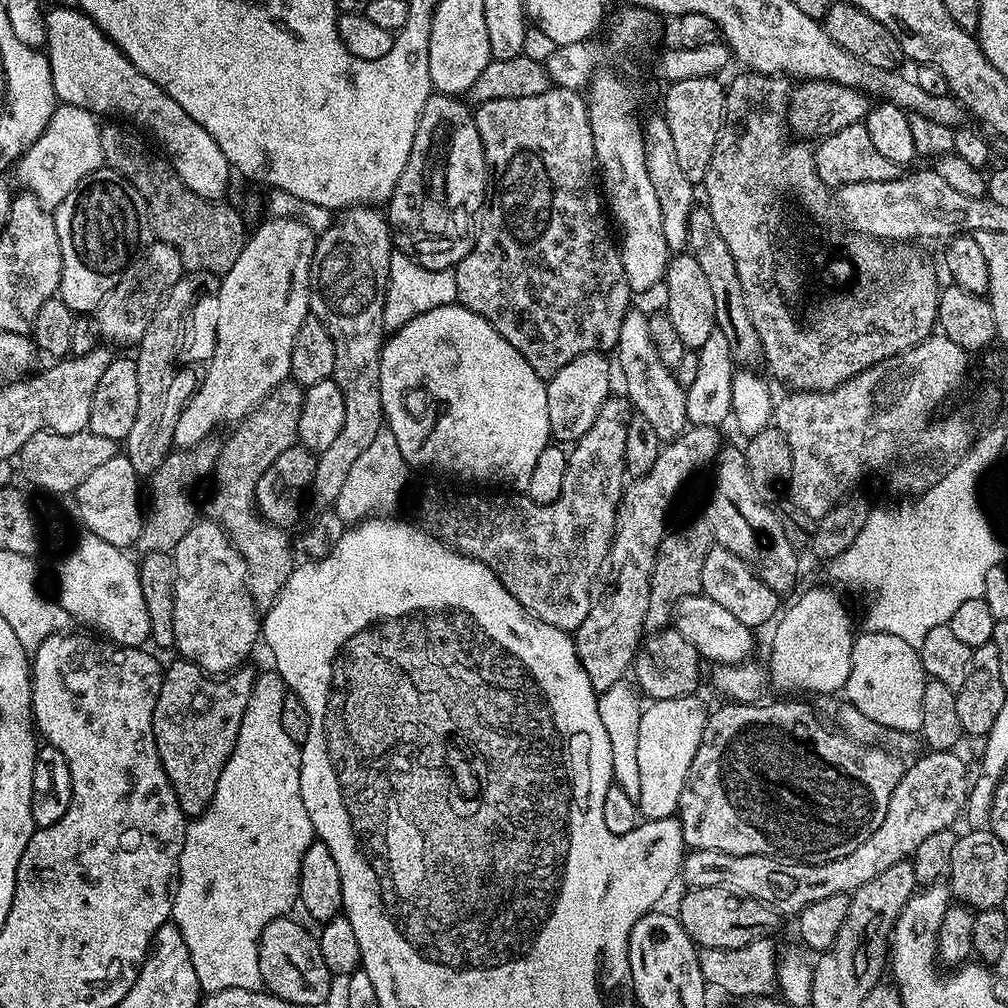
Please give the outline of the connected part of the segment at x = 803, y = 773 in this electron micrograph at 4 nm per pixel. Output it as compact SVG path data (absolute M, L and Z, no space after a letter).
M788 698L785 704L764 704L765 702L753 702L750 704L737 704L735 702L724 702L724 705L715 713L709 715L706 726L702 730L702 742L698 742L698 754L694 754L694 762L690 762L690 770L686 774L686 786L682 786L682 798L678 809L678 817L682 826L682 838L685 845L692 850L718 850L722 854L734 854L735 856L775 856L783 858L789 862L803 862L806 864L821 864L827 860L837 860L843 856L849 856L854 850L858 850L858 846L862 846L862 842L866 842L866 838L870 838L870 834L874 834L874 830L878 830L878 826L882 826L882 818L886 818L886 806L890 806L890 794L894 794L894 786L898 786L898 782L902 778L906 767L905 761L899 755L891 752L885 752L883 748L874 748L867 744L860 744L857 740L852 740L849 736L845 736L839 730L833 730L815 711L812 712L804 704L799 704L799 699Z

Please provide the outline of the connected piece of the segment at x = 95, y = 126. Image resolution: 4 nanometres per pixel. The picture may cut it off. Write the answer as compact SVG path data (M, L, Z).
M60 104L59 106L52 111L52 117L50 122L46 126L46 130L38 137L35 142L25 150L23 156L21 156L14 165L14 172L16 171L15 179L18 181L20 179L21 189L27 190L31 195L34 195L38 198L38 202L45 206L55 206L61 204L62 201L66 198L66 194L70 194L70 190L74 190L74 186L78 186L78 182L82 182L82 178L86 178L92 172L98 172L101 168L105 167L104 155L102 154L102 138L100 137L100 129L102 127L101 121L93 113L87 112L85 108L79 108L78 106L70 106L69 104Z

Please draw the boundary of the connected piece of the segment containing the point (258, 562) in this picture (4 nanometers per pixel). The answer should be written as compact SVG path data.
M289 378L271 392L259 406L245 416L231 429L228 441L224 445L219 445L216 453L216 463L214 465L214 481L216 489L212 492L212 512L211 519L215 520L224 533L232 539L232 544L242 554L246 562L248 571L248 589L254 598L257 609L267 610L272 603L282 594L286 582L290 578L294 561L292 561L292 548L294 552L294 540L287 536L285 529L278 524L272 524L265 516L260 515L260 509L256 507L256 483L262 474L274 464L274 458L278 454L286 454L292 444L297 443L298 434L298 414L302 414L302 402L304 401L304 388L297 384L295 380Z

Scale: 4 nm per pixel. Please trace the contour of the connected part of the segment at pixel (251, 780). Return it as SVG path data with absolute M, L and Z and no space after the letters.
M268 668L257 675L252 687L250 699L246 702L242 725L239 726L238 742L219 775L218 788L214 790L214 798L201 816L195 817L186 830L186 838L180 855L178 869L178 883L172 897L171 923L179 928L182 938L186 942L186 950L190 950L190 962L194 962L194 974L198 974L198 982L205 993L211 994L222 990L250 990L257 991L261 987L260 971L258 970L258 950L260 949L260 935L270 922L280 916L288 916L291 904L297 903L300 894L300 871L302 870L302 854L306 854L308 847L314 843L314 833L310 814L306 814L306 806L302 802L301 786L301 745L296 744L286 735L282 728L282 703L288 695L287 685L275 669Z

